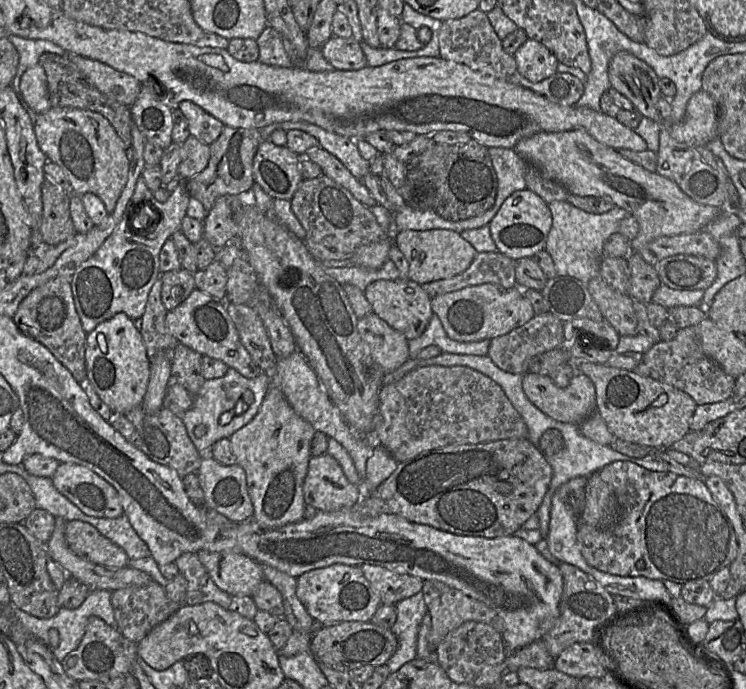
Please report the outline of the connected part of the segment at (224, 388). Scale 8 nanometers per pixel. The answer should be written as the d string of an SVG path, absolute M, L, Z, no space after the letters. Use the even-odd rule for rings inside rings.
M228 368L220 378L204 380L198 393L194 396L192 406L180 415L189 437L197 450L207 454L211 446L222 438L230 438L232 434L248 424L257 414L270 385L270 372L261 372L254 378L245 378L235 369ZM244 391L253 392L254 401L248 405L241 415L235 415L234 407Z

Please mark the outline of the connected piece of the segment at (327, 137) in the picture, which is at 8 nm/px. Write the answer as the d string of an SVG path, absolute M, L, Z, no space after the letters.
M284 121L268 125L260 130L263 137L269 139L270 134L276 129L285 131L299 129L314 136L319 142L319 147L336 156L361 181L370 172L370 161L361 156L357 140L327 131L306 121Z

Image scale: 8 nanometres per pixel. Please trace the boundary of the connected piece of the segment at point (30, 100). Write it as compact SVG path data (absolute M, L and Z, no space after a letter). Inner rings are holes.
M39 64L28 68L22 75L20 91L24 101L36 114L44 113L52 107L49 101L47 76Z

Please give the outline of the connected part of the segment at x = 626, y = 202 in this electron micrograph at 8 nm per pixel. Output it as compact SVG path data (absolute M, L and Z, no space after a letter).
M581 128L536 133L520 140L513 149L546 177L562 184L570 194L609 197L615 206L634 216L640 230L637 237L630 241L631 253L638 252L660 236L701 231L722 210L694 201L673 180L624 158L616 149L598 142Z

